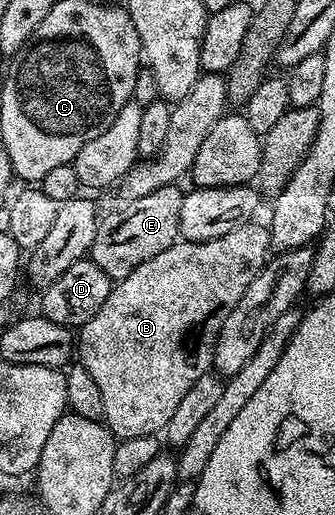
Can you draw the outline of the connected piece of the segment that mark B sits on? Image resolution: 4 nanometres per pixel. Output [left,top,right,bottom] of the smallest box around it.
[77,220,272,439]

